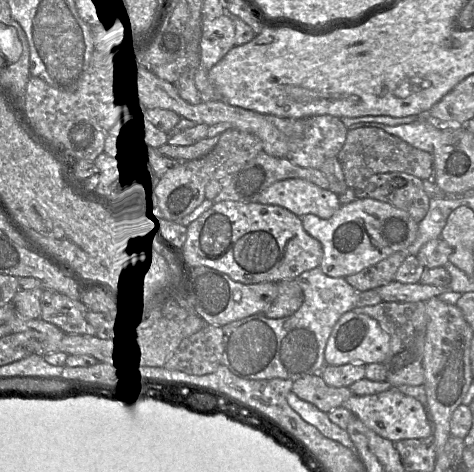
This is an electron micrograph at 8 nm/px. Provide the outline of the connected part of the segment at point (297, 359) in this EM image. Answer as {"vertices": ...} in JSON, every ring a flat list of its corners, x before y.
{"vertices":[[320,267,303,272,295,280,303,290,304,301,292,315,272,319,264,314,253,314,224,327,222,364,237,376,251,380,283,378,295,381,306,375,320,373,326,365,325,347,328,338,342,315,356,309,357,291,344,277,327,276]]}

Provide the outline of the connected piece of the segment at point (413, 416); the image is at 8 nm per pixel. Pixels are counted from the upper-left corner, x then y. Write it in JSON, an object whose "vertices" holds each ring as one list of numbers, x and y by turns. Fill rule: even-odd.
{"vertices":[[398,387,369,395,352,395,341,405,349,409,368,428,393,442,402,439,425,438,432,434,423,404,402,393]]}

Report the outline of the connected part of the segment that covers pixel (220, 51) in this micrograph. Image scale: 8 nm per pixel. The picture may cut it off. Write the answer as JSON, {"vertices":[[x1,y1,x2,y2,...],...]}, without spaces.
{"vertices":[[227,10,216,18,203,18,200,57,202,66,210,70,234,47,235,25]]}

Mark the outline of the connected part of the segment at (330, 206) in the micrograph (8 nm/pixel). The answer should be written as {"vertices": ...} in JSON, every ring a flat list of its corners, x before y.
{"vertices":[[285,179,272,184,258,199,258,203,278,205,299,217,314,214,331,218,342,205,339,196,305,179]]}

